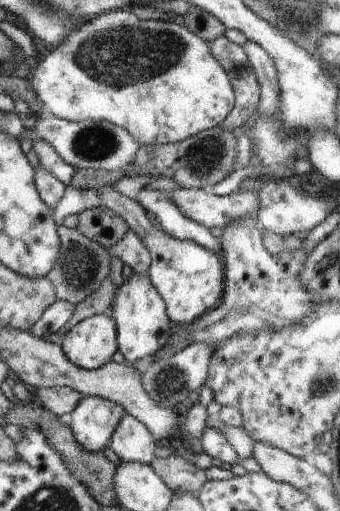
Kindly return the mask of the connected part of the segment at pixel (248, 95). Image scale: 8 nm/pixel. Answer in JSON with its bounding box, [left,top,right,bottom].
[210,34,260,131]

